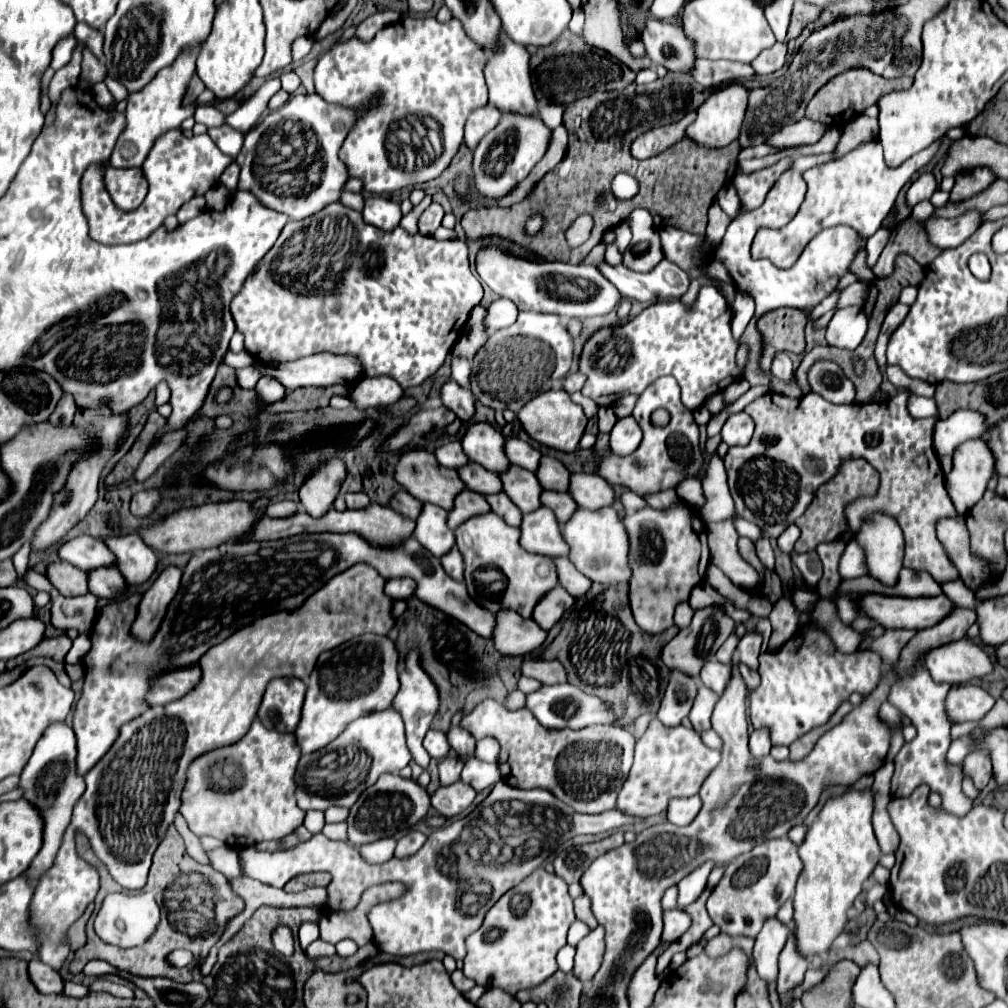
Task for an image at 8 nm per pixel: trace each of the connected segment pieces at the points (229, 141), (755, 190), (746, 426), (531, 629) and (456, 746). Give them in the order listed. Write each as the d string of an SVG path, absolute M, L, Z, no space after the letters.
M220 125L220 127L210 127L208 129L208 135L210 139L218 145L218 149L230 157L236 157L242 149L242 143L244 143L244 133L242 131L236 131L228 125Z
M762 169L762 171L754 171L754 173L738 173L734 177L734 187L738 191L738 197L742 201L742 207L740 207L740 213L746 213L746 211L752 211L756 209L756 205L762 205L764 203L764 197L768 193L760 193L760 179L764 183L774 183L774 181L768 181L768 169Z
M742 411L728 417L720 435L726 445L734 447L734 445L748 445L748 441L752 439L752 433L754 433L754 421Z
M500 611L496 621L496 649L502 655L528 655L544 645L548 633L534 619L524 619L514 611Z
M452 727L448 731L448 741L450 741L450 747L460 755L460 759L466 763L474 757L474 751L476 751L476 739L462 727Z

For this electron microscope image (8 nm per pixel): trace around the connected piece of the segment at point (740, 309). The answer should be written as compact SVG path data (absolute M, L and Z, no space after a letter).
M736 293L736 301L732 305L732 335L736 341L740 341L752 315L754 315L754 301L750 299L750 295L744 297L742 293Z

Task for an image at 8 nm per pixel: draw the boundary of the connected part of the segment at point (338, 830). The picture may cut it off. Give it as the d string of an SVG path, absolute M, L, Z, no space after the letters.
M334 823L334 825L324 825L322 835L326 835L328 839L338 839L338 841L346 841L346 823Z

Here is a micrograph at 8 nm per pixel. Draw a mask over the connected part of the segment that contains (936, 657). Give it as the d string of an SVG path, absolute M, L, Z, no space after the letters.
M970 639L942 645L926 655L924 667L936 683L968 683L994 671L994 659Z

